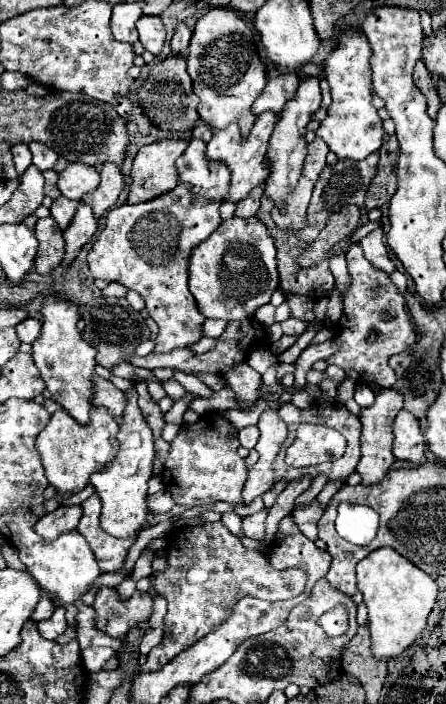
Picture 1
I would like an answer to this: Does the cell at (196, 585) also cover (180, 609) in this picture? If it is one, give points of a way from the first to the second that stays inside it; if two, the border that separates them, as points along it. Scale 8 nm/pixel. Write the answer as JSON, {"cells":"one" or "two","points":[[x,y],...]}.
{"cells":"one","points":[[194,599]]}

